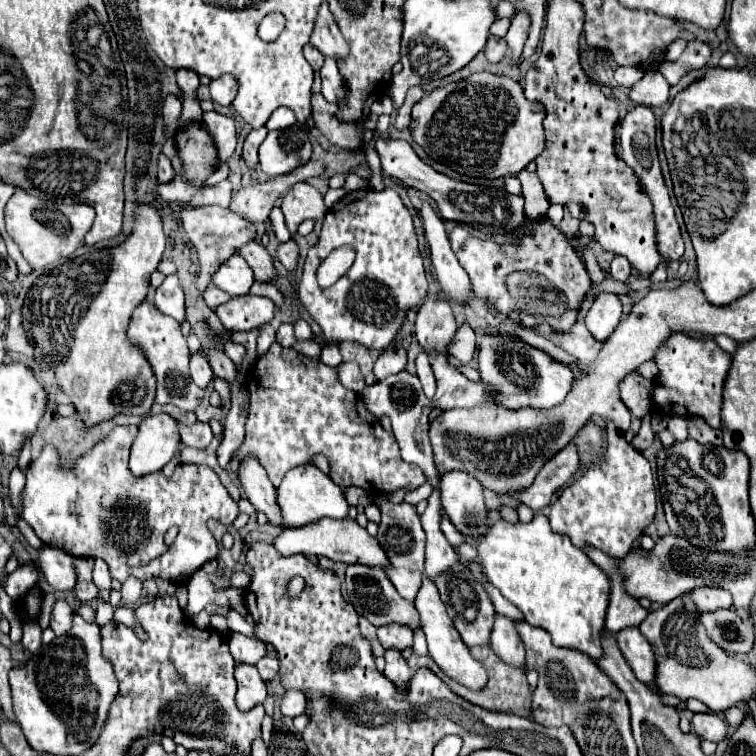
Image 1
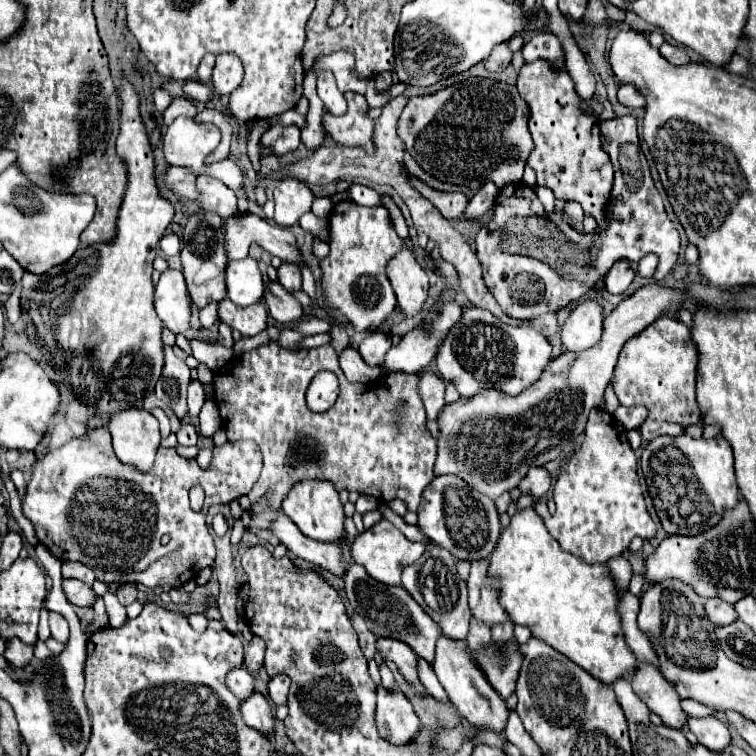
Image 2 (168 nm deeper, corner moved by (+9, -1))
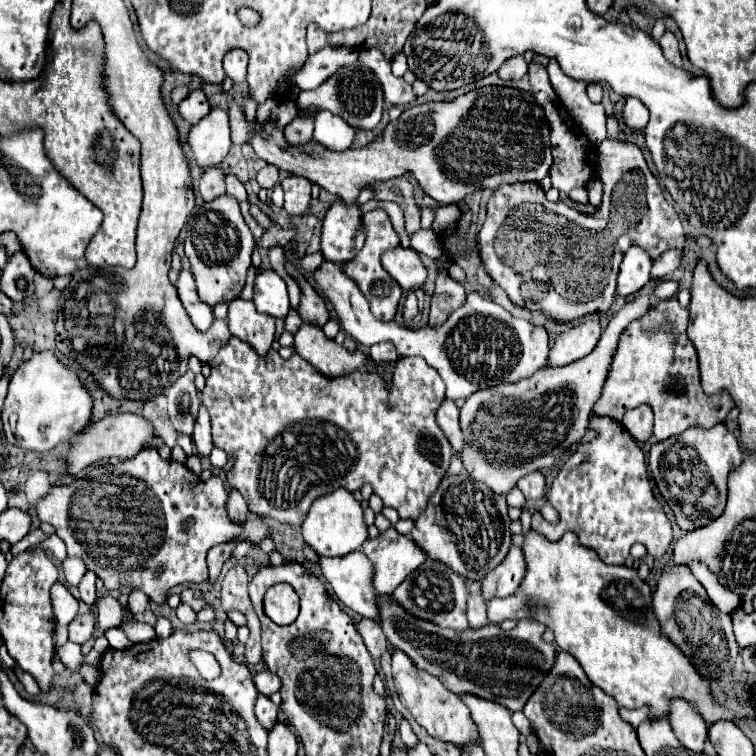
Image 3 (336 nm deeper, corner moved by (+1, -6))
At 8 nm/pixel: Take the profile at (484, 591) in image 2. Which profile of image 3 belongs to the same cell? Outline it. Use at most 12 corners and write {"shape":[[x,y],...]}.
{"shape":[[521,548],[481,580],[483,600],[513,594],[525,574]]}

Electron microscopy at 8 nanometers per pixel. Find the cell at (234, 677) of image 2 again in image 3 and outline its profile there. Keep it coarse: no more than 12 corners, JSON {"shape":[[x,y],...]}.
{"shape":[[257,696],[255,716],[271,728],[279,708],[267,698]]}

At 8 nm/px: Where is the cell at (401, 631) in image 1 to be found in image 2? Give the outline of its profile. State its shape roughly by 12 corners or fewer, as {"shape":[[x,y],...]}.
{"shape":[[377,639],[377,653],[391,659],[417,695],[427,691],[417,675],[417,655],[395,639]]}

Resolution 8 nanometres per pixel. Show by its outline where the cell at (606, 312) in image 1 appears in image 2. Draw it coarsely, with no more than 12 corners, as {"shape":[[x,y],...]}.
{"shape":[[595,299],[579,303],[561,327],[567,351],[601,339],[603,313]]}

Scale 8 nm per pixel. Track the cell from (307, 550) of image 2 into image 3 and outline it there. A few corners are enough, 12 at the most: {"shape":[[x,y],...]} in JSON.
{"shape":[[363,552],[319,556],[345,606],[377,620],[373,568]]}

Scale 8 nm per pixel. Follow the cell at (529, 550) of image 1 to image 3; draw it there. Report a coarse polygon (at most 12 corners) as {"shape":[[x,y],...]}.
{"shape":[[525,532],[489,622],[535,620],[623,708],[755,720],[661,636],[647,582]]}

